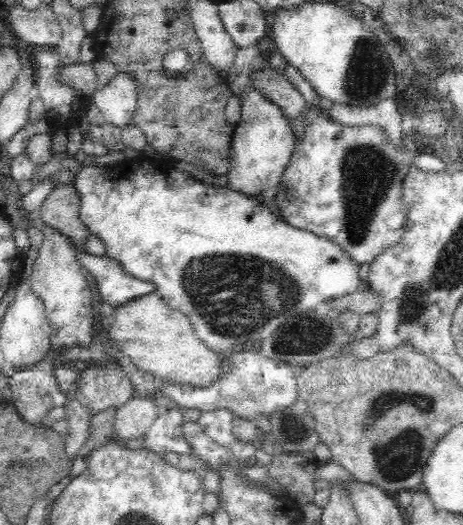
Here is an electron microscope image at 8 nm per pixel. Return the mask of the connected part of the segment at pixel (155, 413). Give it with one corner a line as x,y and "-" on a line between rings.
140,396
130,398
124,406
116,410
114,440
128,442
134,438
144,438
158,416
160,416
160,410
154,404
154,400
140,398

